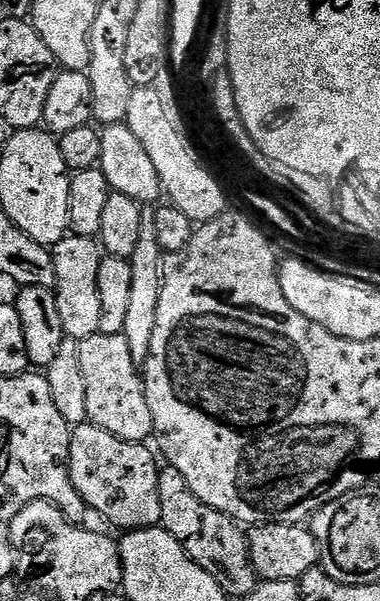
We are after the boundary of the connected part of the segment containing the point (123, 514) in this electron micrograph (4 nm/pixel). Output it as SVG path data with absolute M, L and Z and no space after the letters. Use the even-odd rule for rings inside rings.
M89 421L72 427L70 480L89 511L101 514L117 531L145 530L160 525L162 507L158 504L158 476L161 463L151 449L151 445L143 442L122 440L114 436L114 432L106 432L106 428L98 428Z

